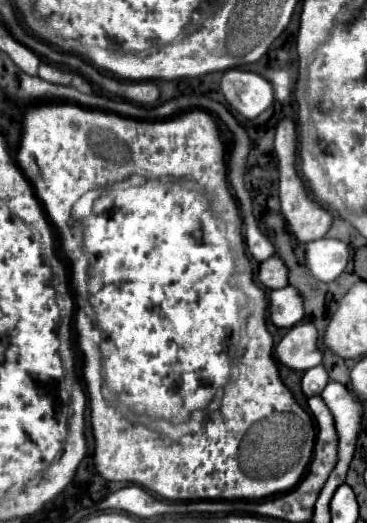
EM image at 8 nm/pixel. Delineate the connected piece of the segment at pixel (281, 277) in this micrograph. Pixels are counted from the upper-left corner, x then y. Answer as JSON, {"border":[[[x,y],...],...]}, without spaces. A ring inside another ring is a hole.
{"border":[[[271,256],[269,260],[259,264],[259,282],[269,290],[279,290],[287,286],[287,266],[279,256]]]}

